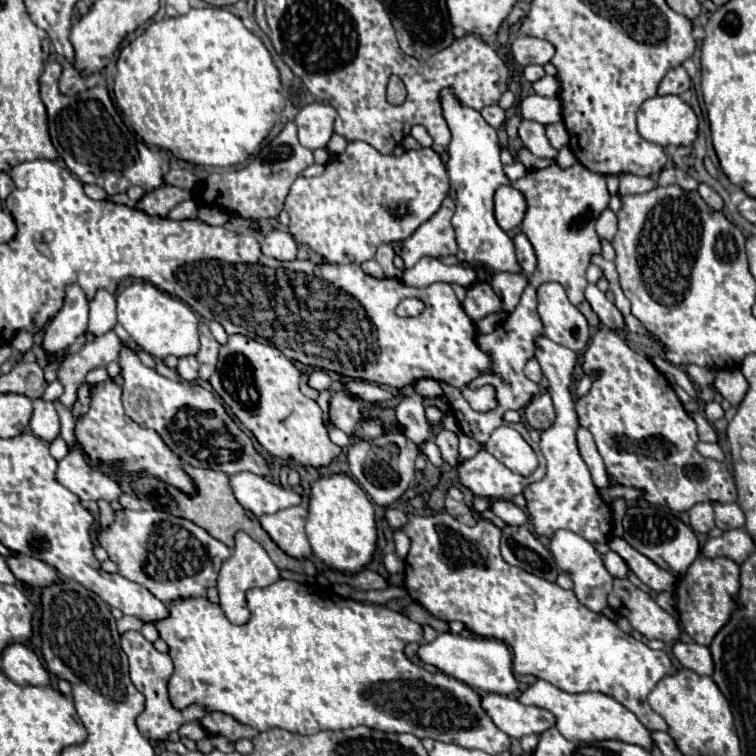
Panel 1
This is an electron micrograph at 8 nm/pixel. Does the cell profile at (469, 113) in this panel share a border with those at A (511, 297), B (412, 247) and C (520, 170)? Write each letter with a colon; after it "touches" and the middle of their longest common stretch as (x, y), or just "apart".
A: touches (505, 271)
B: touches (453, 226)
C: touches (506, 175)

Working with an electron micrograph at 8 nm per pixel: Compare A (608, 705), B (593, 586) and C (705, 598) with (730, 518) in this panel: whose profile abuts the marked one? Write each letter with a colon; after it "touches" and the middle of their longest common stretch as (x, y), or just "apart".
A: apart
B: apart
C: apart

